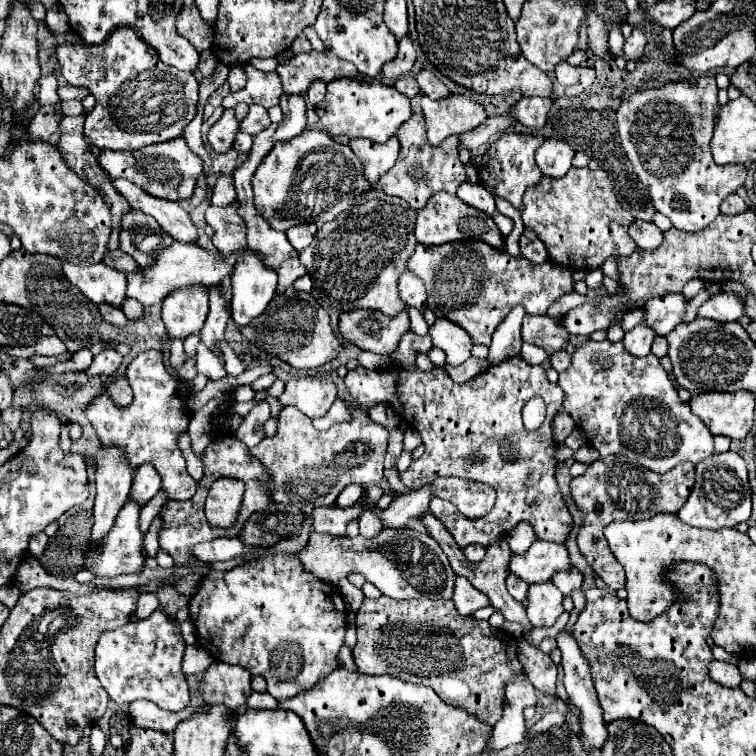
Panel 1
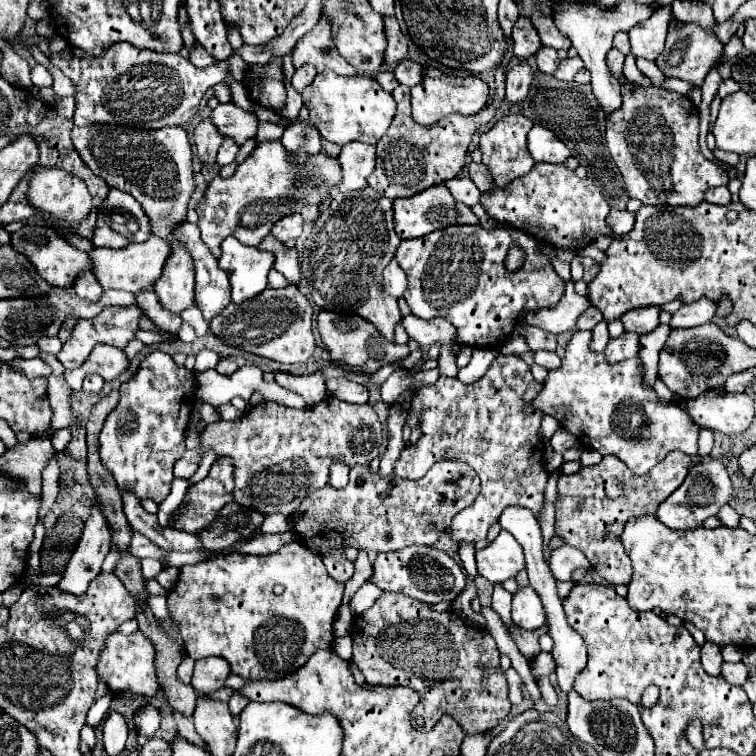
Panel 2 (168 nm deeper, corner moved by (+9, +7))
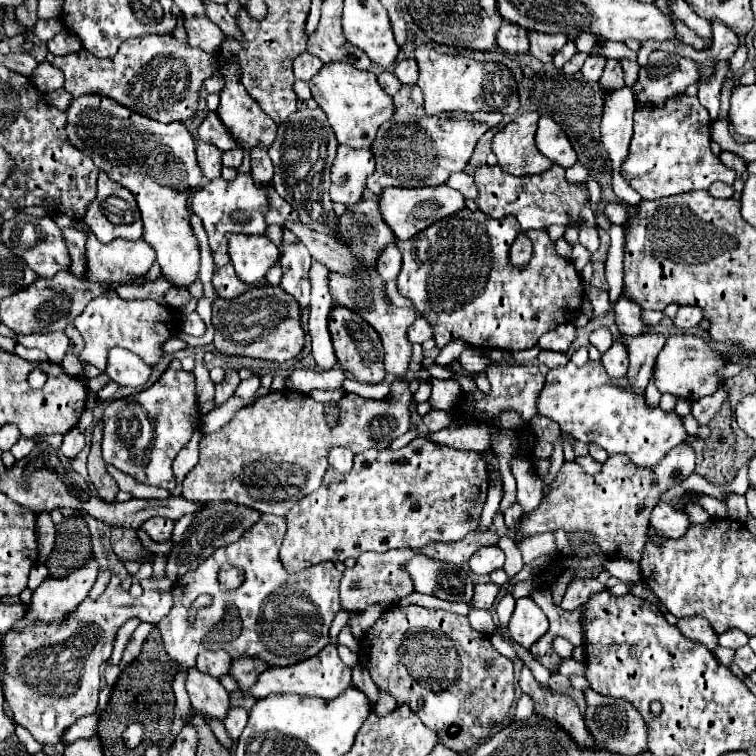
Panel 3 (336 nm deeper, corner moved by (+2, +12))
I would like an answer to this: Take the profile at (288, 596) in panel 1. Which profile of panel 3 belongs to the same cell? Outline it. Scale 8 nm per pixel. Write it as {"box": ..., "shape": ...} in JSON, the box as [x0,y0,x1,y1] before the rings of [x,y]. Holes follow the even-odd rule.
{"box":[158,516,342,666],"shape":[[[262,516],[258,524],[254,524],[248,532],[244,532],[244,536],[236,542],[236,544],[228,544],[224,548],[218,548],[212,556],[208,556],[196,570],[184,574],[180,580],[174,582],[174,588],[172,588],[172,596],[174,596],[174,606],[172,606],[172,612],[168,616],[164,616],[160,622],[158,622],[158,628],[160,628],[160,634],[162,634],[162,642],[164,642],[164,650],[170,654],[170,658],[174,658],[176,662],[186,662],[186,658],[194,658],[192,666],[196,664],[196,656],[200,654],[200,650],[204,648],[224,648],[234,660],[242,658],[242,656],[250,656],[250,658],[260,658],[264,660],[268,666],[290,666],[290,664],[298,664],[302,660],[308,660],[312,656],[316,656],[326,644],[330,644],[330,626],[332,626],[332,620],[336,616],[336,612],[340,610],[340,580],[342,580],[342,574],[336,570],[336,566],[332,562],[322,562],[322,564],[314,564],[310,568],[304,568],[300,570],[298,574],[288,574],[284,570],[284,566],[280,564],[280,558],[278,558],[278,550],[280,550],[280,544],[286,536],[286,520],[280,518],[280,516]],[[224,568],[240,568],[242,574],[244,574],[244,582],[236,588],[236,590],[224,590],[224,588],[218,588],[218,574],[220,570]],[[200,594],[208,594],[212,596],[212,604],[206,606],[206,608],[200,608],[198,614],[196,614],[196,620],[190,622],[188,620],[188,612],[194,604],[194,600],[200,596]],[[228,606],[238,606],[240,610],[240,620],[242,620],[242,632],[238,638],[230,640],[230,642],[224,642],[224,644],[208,644],[208,642],[202,642],[206,632],[212,630],[224,616],[224,610]]]}

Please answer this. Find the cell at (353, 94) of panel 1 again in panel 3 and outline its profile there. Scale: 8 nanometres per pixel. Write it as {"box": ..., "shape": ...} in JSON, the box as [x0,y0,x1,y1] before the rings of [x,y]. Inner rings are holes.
{"box":[310,62,394,148],"shape":[[[344,62],[324,64],[322,70],[310,82],[312,98],[328,116],[328,122],[338,138],[338,144],[346,144],[352,148],[370,148],[378,128],[394,116],[394,100],[388,96],[374,72],[362,72]]]}

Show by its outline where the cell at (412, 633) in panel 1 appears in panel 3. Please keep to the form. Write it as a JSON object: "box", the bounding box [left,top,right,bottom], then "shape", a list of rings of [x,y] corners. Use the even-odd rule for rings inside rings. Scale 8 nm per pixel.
{"box":[358,604,516,752],"shape":[[[418,604],[408,608],[390,608],[382,612],[376,624],[360,638],[358,656],[360,666],[370,672],[376,686],[388,690],[398,704],[410,704],[426,728],[440,732],[440,744],[456,752],[468,752],[470,748],[482,744],[512,714],[516,684],[512,662],[492,646],[486,634],[472,630],[466,616],[446,610],[426,610]],[[486,662],[492,666],[486,668]],[[420,700],[424,708],[418,706]],[[452,724],[460,728],[456,736],[446,732]]]}

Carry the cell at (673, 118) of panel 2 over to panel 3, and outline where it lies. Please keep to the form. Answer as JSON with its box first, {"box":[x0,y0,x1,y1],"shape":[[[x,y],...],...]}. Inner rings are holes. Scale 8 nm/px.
{"box":[622,96,736,200],"shape":[[[674,96],[664,108],[642,104],[634,112],[634,136],[628,156],[622,164],[622,176],[644,200],[684,194],[690,190],[708,190],[716,180],[732,184],[736,172],[720,162],[710,150],[710,116],[696,96]]]}

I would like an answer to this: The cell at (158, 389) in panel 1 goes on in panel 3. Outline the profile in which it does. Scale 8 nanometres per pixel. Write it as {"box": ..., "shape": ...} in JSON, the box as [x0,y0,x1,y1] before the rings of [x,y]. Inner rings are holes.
{"box":[104,360,200,490],"shape":[[[172,360],[166,372],[150,388],[120,400],[112,400],[104,410],[104,460],[140,484],[174,490],[176,478],[172,472],[172,462],[200,426],[200,408],[196,402],[194,382],[194,374],[184,372],[180,360]]]}

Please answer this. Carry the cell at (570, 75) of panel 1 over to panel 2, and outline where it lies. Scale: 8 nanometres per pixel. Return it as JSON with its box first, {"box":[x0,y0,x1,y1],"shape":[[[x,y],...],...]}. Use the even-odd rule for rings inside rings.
{"box":[535,47,559,73],"shape":[[[541,47],[541,49],[535,53],[535,63],[537,63],[539,71],[543,71],[543,73],[555,73],[555,69],[557,69],[557,65],[559,65],[557,51],[551,49],[551,47]]]}

